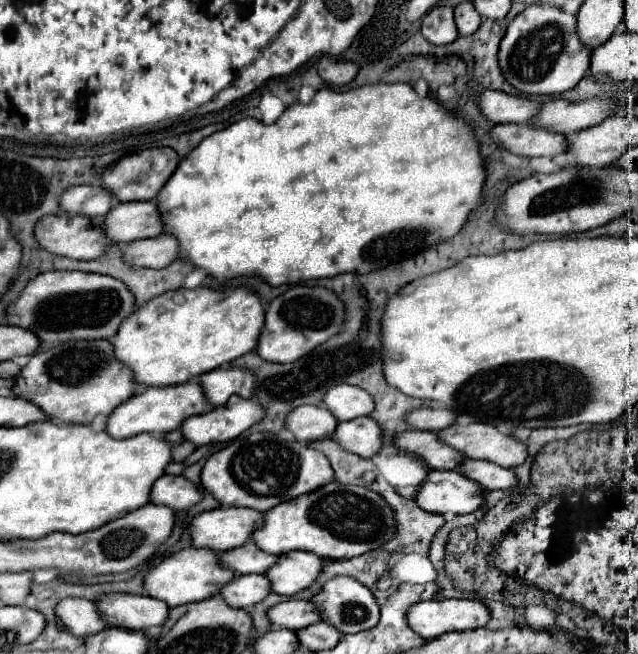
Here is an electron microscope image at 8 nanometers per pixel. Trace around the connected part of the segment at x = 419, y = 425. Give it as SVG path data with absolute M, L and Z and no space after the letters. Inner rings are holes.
M421 407L407 415L407 429L419 431L441 431L453 425L457 415L445 407Z

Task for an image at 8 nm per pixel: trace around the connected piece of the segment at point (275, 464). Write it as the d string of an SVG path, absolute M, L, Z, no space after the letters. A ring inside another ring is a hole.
M245 433L233 439L227 447L213 453L201 471L201 485L221 505L249 507L261 513L283 501L327 485L333 479L331 463L327 463L323 453L299 441L281 441L269 433Z

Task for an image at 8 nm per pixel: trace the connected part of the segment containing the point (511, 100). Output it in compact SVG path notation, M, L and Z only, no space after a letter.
M485 89L477 93L477 105L483 117L491 123L527 123L537 115L539 103L525 97L515 97L503 91Z

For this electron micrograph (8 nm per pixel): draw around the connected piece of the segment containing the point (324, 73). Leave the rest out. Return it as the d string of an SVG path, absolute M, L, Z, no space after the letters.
M321 57L317 65L319 77L329 85L347 85L355 79L359 67L347 61L333 61L329 57Z

